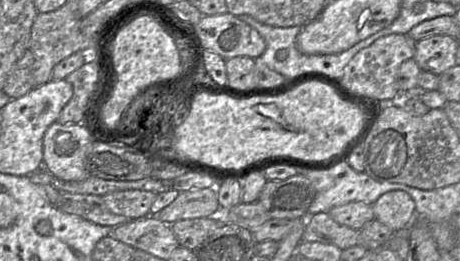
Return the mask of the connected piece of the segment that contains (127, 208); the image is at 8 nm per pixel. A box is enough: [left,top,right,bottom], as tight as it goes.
[102,190,156,220]

